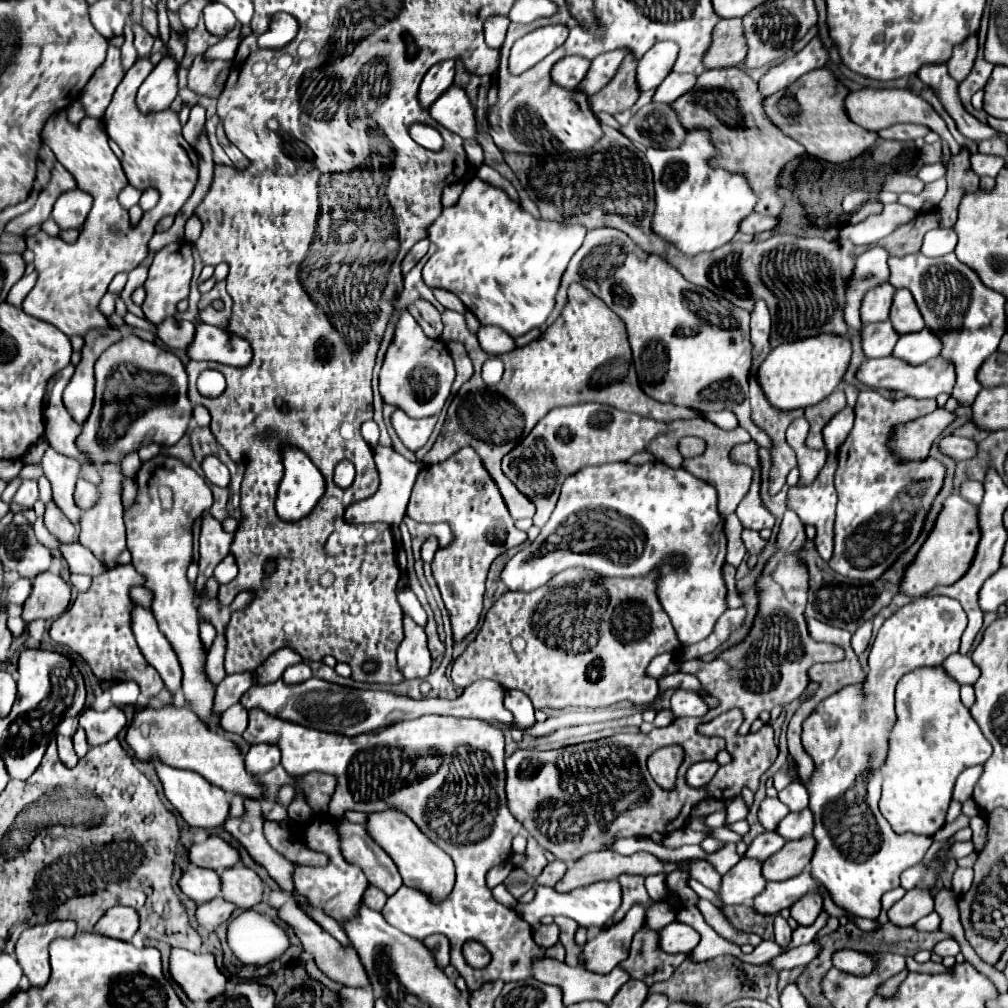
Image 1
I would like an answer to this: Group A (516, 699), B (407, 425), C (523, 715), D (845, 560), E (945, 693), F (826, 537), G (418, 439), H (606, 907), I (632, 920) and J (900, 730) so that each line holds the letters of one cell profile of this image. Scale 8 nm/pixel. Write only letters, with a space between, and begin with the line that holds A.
A C
B G
D
E J
F
H
I

